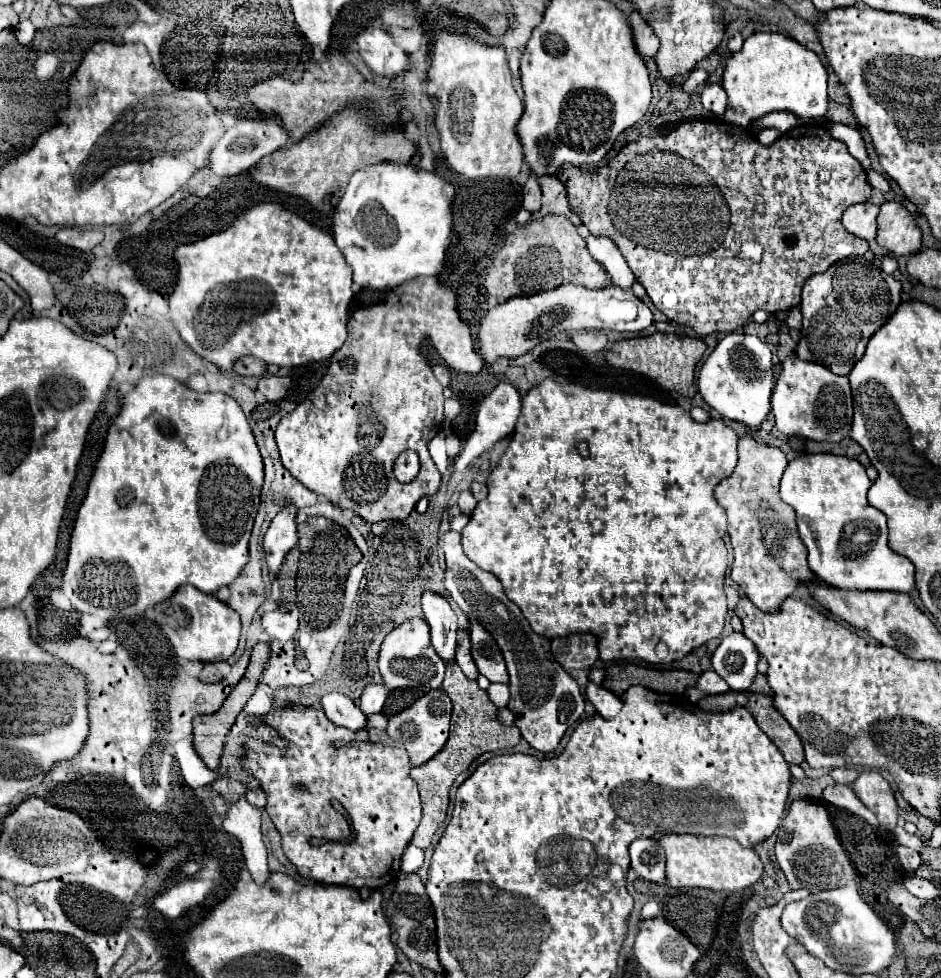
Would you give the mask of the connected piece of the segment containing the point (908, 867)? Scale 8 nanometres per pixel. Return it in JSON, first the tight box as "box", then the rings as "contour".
{"box":[896,846,922,872],"contour":[[[898,846],[896,850],[898,850],[898,858],[900,858],[904,870],[906,872],[916,872],[916,868],[922,864],[920,854],[916,850],[910,850],[910,848],[904,848],[904,846]]]}

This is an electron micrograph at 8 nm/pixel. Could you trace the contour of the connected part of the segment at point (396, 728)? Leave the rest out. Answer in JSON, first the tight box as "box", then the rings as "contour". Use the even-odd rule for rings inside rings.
{"box":[388,688,452,766],"contour":[[[442,688],[430,690],[418,702],[414,702],[410,708],[402,710],[400,714],[390,716],[388,736],[406,748],[412,766],[420,766],[444,748],[444,744],[448,740],[448,730],[450,730],[450,712],[452,712],[452,702],[450,702],[448,694]]]}

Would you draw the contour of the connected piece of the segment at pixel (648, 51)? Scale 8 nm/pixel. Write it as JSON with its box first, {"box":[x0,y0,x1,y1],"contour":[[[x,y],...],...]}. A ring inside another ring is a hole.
{"box":[630,12,658,60],"contour":[[[632,12],[630,18],[630,28],[632,28],[632,34],[634,34],[634,46],[638,50],[638,54],[644,58],[644,60],[650,60],[656,56],[658,52],[658,38],[652,34],[652,28],[644,22],[644,18],[640,18],[640,14]]]}

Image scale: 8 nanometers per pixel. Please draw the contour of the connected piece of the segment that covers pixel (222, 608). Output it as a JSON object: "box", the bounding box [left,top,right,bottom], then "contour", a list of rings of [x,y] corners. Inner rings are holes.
{"box":[152,585,240,660],"contour":[[[191,585],[180,586],[168,600],[154,606],[152,618],[164,632],[176,660],[228,660],[238,646],[240,616],[212,594],[200,594]]]}

